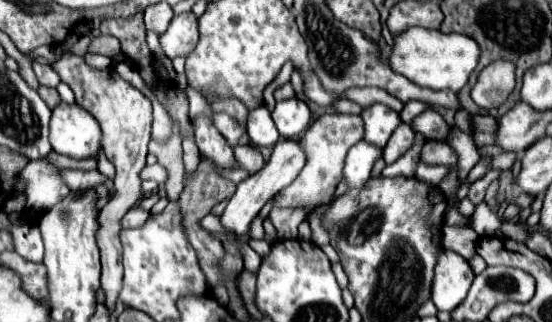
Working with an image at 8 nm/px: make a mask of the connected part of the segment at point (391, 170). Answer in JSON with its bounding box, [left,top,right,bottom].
[382,147,420,177]

